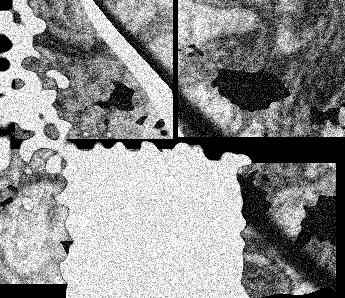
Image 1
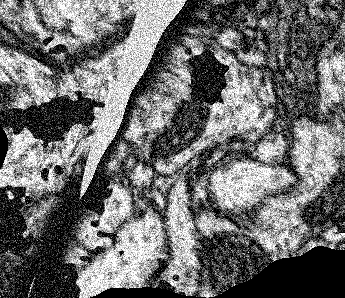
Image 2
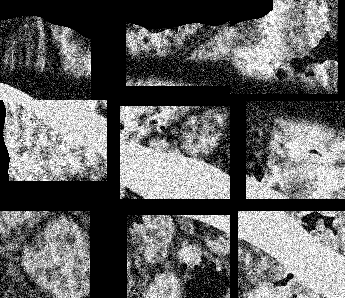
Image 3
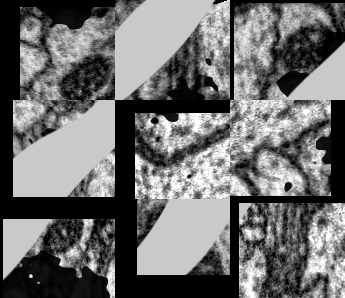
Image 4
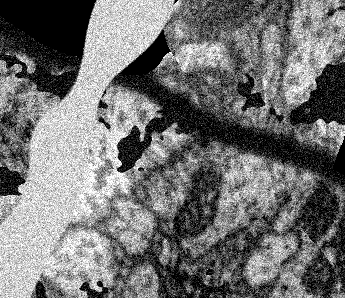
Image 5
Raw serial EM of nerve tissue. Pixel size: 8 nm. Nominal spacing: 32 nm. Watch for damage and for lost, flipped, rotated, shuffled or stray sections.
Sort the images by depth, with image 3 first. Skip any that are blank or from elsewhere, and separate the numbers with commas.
3, 5, 2, 4, 1

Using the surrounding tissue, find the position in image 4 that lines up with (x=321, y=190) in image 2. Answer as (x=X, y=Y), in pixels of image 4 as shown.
(x=72, y=65)

